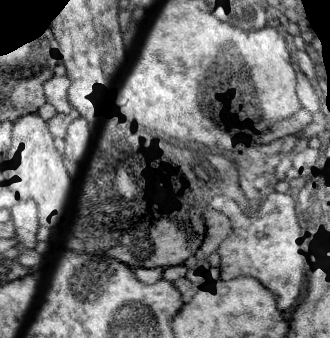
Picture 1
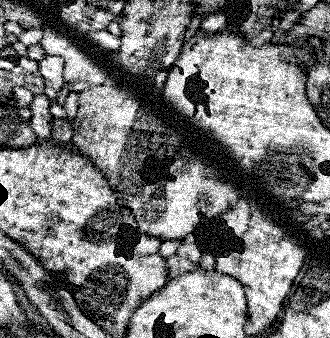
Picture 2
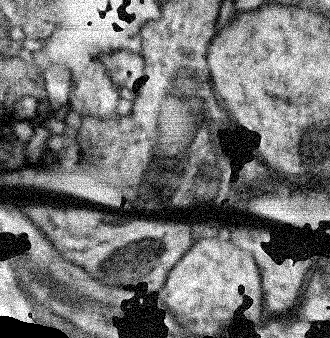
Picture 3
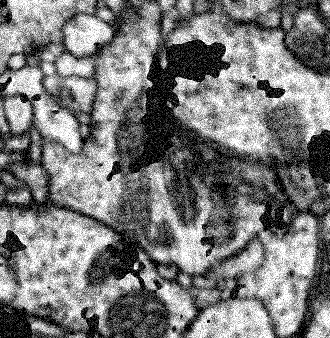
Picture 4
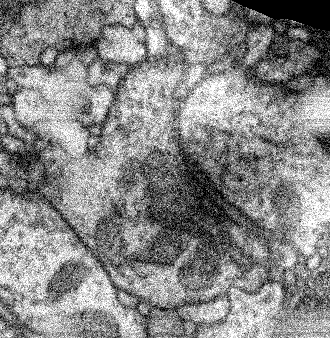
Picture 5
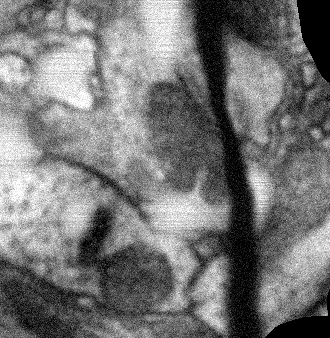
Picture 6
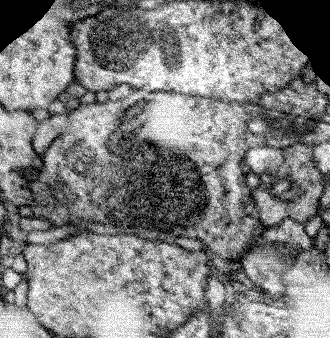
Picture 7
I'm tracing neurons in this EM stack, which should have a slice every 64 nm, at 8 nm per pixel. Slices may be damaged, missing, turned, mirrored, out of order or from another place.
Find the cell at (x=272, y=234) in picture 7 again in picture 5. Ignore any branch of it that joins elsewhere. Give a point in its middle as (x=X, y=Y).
(x=98, y=73)

